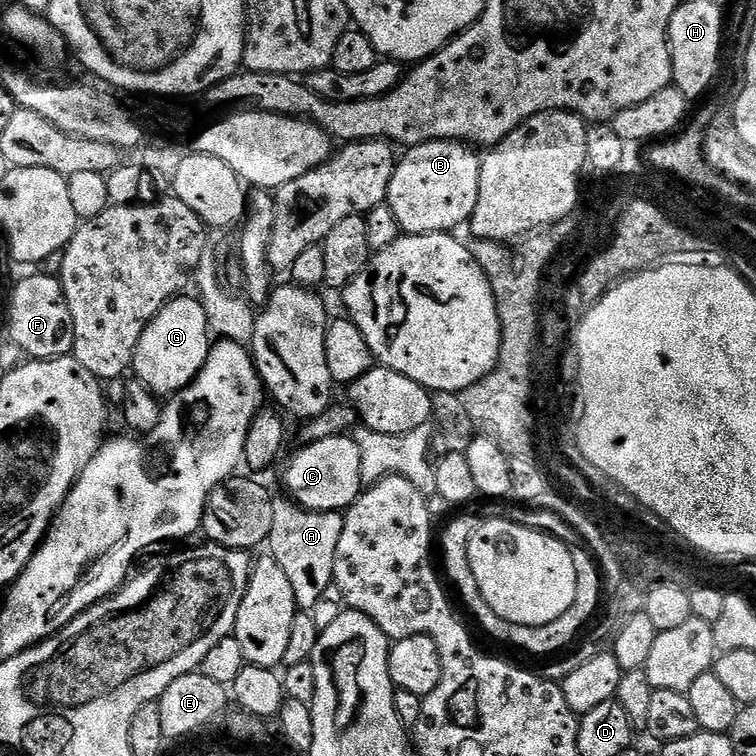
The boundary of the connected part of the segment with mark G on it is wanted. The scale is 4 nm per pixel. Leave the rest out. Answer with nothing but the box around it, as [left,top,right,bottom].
[131,294,210,398]

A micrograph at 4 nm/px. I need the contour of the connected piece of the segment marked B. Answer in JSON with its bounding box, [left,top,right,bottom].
[387,140,481,236]

